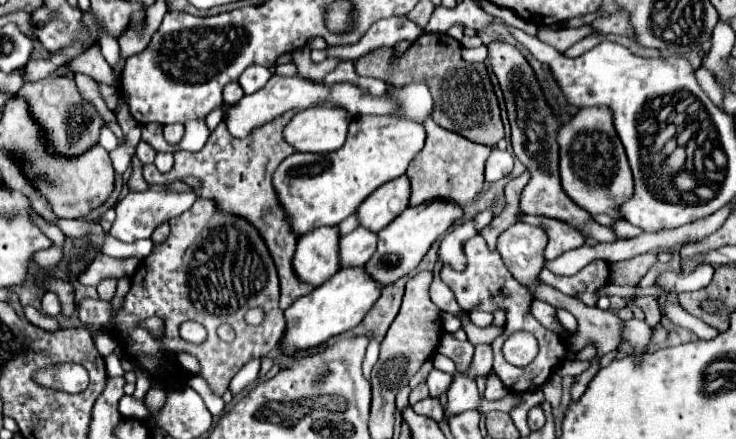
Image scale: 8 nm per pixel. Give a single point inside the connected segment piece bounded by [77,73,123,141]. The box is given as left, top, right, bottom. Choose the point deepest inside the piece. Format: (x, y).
(87, 87)

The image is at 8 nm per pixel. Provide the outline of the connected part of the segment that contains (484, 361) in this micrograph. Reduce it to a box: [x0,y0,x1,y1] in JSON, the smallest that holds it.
[465,345,493,379]

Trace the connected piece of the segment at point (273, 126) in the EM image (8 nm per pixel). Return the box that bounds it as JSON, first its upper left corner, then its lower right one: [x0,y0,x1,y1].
[143,111,315,311]

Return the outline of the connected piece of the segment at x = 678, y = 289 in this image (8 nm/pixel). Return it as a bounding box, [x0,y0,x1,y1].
[657,263,713,293]

